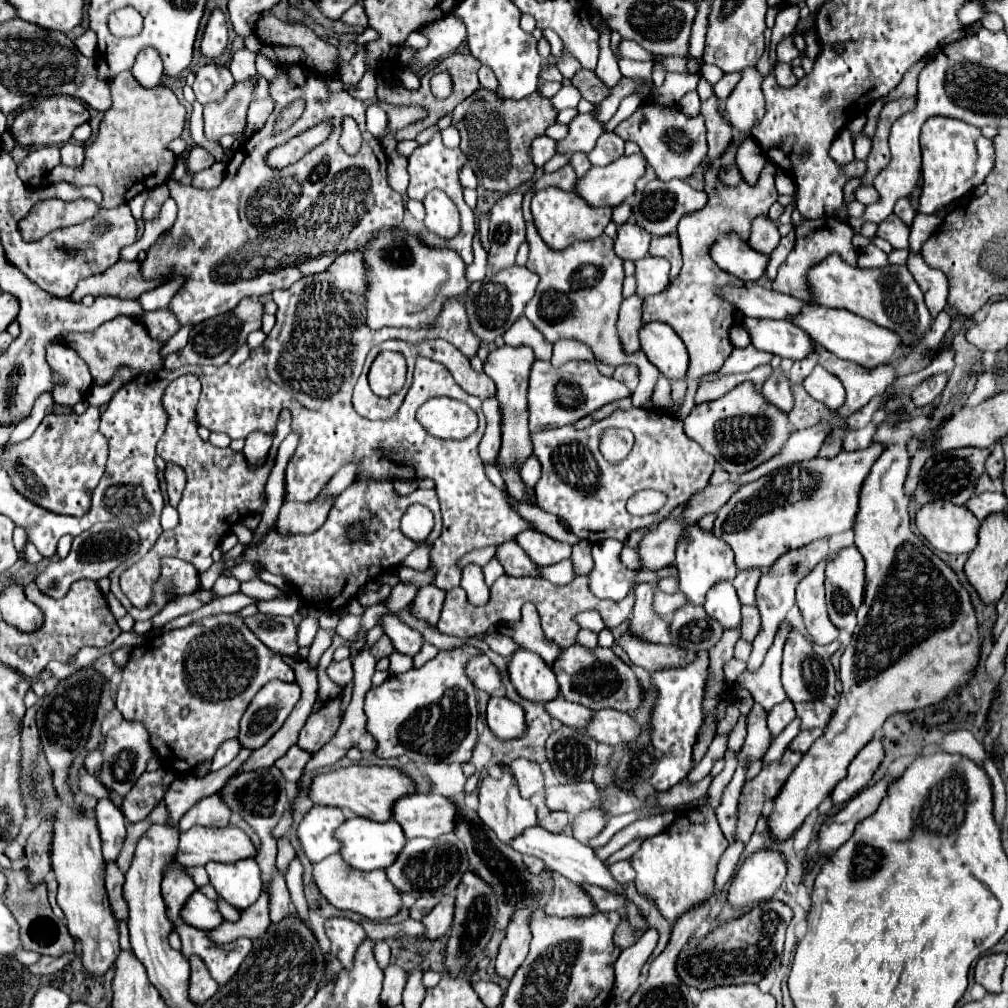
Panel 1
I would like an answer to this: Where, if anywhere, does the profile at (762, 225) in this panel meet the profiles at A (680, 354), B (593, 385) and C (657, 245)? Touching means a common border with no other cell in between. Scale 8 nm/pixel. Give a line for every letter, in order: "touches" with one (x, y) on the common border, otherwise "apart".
A: apart
B: apart
C: apart

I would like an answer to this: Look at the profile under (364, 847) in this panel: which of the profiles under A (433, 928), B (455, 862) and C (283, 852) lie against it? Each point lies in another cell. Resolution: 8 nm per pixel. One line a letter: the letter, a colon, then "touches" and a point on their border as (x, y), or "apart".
A: apart
B: touches (398, 855)
C: apart

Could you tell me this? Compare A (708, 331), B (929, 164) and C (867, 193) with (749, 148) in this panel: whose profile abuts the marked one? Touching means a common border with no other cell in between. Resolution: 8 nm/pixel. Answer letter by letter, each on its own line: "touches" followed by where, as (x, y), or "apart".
A: touches (757, 178)
B: apart
C: apart

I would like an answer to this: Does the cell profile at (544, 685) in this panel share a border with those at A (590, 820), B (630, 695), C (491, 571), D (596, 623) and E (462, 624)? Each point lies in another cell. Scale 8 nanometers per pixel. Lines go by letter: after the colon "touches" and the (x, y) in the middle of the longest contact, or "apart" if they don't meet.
A: apart
B: touches (556, 679)
C: apart
D: apart
E: apart

